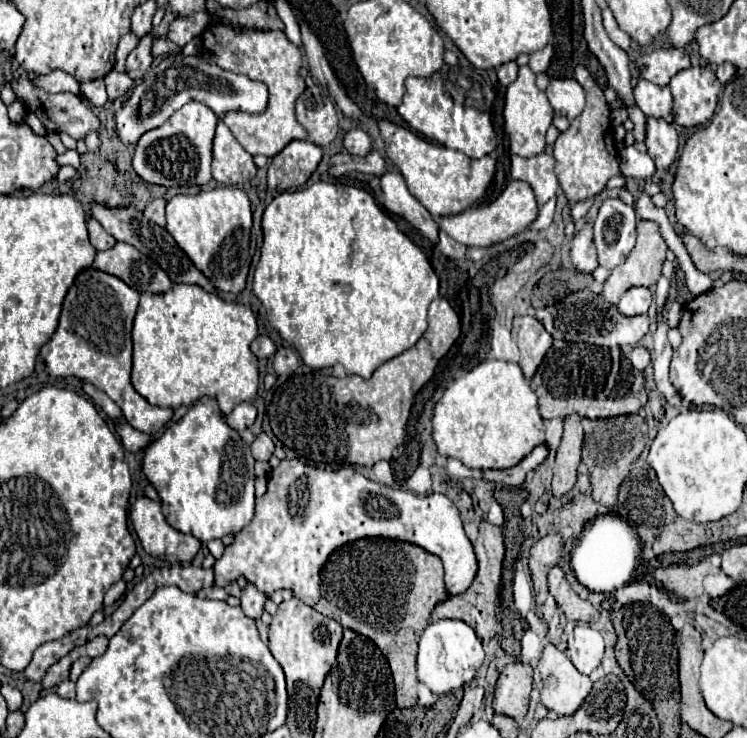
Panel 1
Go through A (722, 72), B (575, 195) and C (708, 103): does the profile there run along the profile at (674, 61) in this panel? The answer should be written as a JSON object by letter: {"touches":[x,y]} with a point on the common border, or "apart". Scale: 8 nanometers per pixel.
{"A":"apart","B":"apart","C":{"touches":[677,72]}}

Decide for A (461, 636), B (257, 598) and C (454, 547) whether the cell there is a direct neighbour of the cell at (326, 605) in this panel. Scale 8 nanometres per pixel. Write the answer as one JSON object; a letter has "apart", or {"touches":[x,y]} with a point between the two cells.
{"A":{"touches":[416,652]},"B":"apart","C":{"touches":[387,538]}}

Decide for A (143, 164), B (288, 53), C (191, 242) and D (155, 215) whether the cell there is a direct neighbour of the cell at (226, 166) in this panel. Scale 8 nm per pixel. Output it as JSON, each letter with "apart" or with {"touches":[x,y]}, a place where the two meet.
{"A":{"touches":[212,151]},"B":{"touches":[235,137]},"C":{"touches":[228,185]},"D":"apart"}

